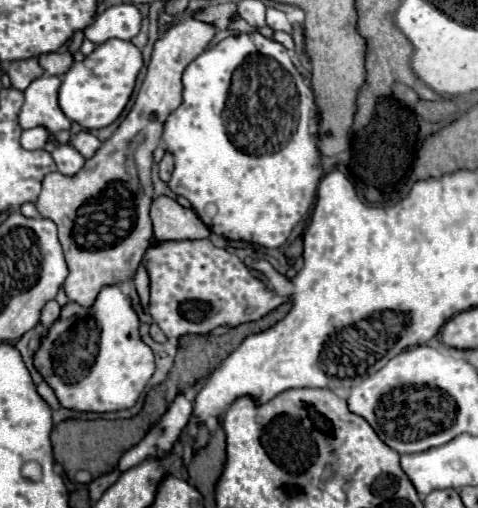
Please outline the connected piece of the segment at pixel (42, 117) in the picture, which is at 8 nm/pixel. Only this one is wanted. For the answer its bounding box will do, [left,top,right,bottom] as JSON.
[19,74,71,134]

